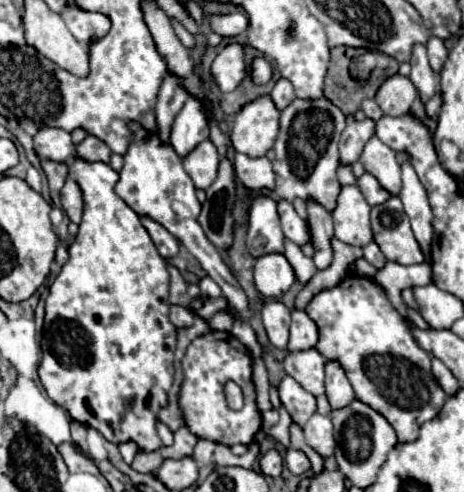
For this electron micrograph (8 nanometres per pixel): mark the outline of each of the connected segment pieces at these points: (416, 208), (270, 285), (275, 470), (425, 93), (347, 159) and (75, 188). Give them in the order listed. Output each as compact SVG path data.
M403 164L401 172L403 172L403 188L399 192L399 198L405 206L405 214L411 218L413 234L429 260L429 246L433 240L433 228L431 228L433 214L431 214L431 206L427 200L427 192L421 186L411 164Z
M265 254L257 260L255 286L267 298L281 298L295 284L295 270L283 254Z
M271 448L267 454L261 456L261 472L267 476L281 476L283 470L283 458L275 448Z
M415 44L413 46L413 56L411 56L411 82L415 84L415 88L421 94L421 100L427 102L435 90L437 90L437 78L435 72L429 66L429 58L427 58L427 48L423 44Z
M365 118L365 120L349 120L347 128L343 130L341 142L339 142L339 154L341 154L341 164L353 164L359 160L361 150L365 142L375 134L375 120Z
M67 178L65 186L61 188L61 204L63 204L63 210L69 216L69 220L79 224L81 210L83 210L83 198L81 198L81 188L73 178Z

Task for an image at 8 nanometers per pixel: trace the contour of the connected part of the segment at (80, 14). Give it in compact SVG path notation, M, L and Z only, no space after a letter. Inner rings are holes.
M65 6L61 18L67 24L69 32L75 36L75 40L85 46L91 46L91 42L107 36L107 30L111 28L111 20L105 14L79 10L79 6Z

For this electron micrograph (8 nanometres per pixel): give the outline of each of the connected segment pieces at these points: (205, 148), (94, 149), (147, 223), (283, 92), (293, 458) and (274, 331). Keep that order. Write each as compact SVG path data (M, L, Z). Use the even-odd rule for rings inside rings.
M203 140L191 154L183 158L183 168L193 178L197 188L209 188L217 178L219 150L211 140Z
M87 136L79 146L77 146L77 154L89 162L109 162L111 158L111 150L109 146L95 138L95 136Z
M141 216L141 224L149 232L153 244L157 246L157 250L159 250L159 254L163 258L171 258L171 256L175 256L179 252L177 238L171 232L167 232L163 226L159 226L159 222L155 222L155 220L147 218L147 216Z
M281 78L281 80L275 84L275 88L273 88L273 92L271 92L271 98L273 98L275 106L277 106L279 110L283 110L283 108L285 108L285 106L289 106L289 104L291 104L291 100L295 98L293 84L291 84L289 80Z
M289 450L287 456L285 456L285 464L293 474L303 474L311 468L309 458L301 450Z
M269 300L263 306L261 318L263 318L263 326L267 330L271 344L285 350L289 342L289 326L291 326L289 308L279 300Z

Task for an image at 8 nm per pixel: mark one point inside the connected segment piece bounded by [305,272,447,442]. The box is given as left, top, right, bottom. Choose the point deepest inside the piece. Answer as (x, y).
(357, 325)

